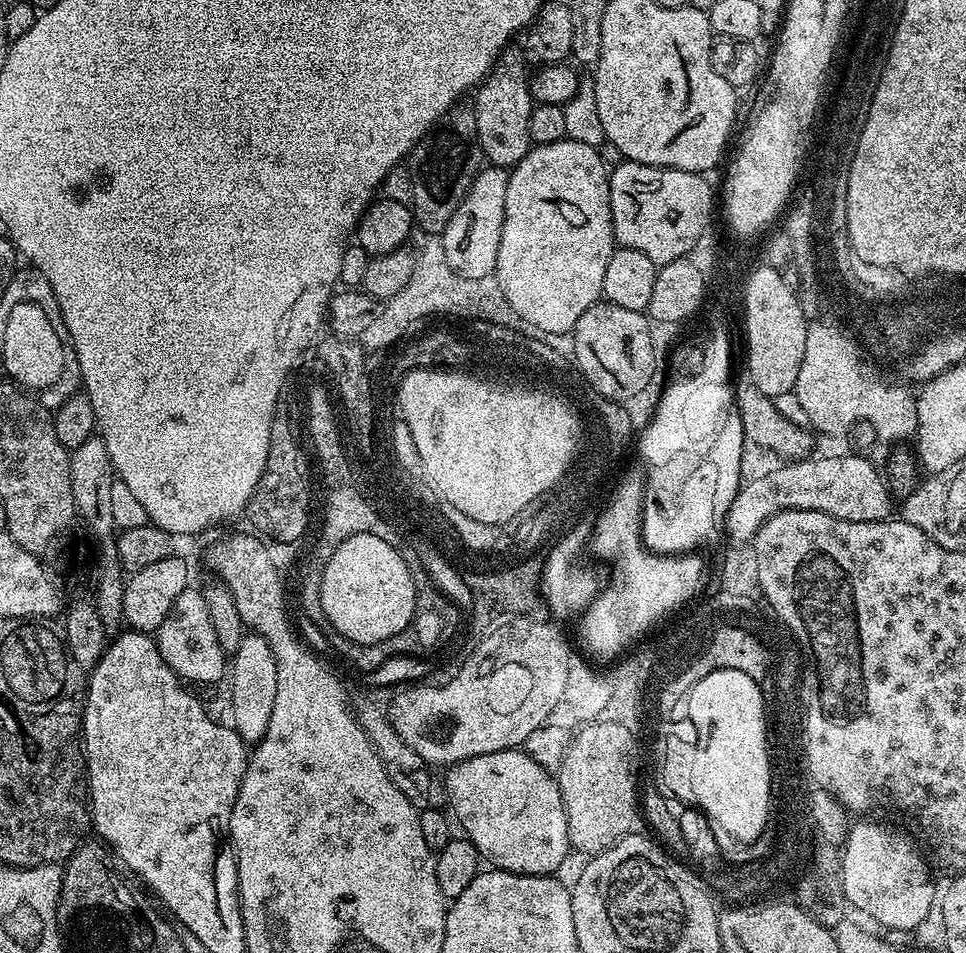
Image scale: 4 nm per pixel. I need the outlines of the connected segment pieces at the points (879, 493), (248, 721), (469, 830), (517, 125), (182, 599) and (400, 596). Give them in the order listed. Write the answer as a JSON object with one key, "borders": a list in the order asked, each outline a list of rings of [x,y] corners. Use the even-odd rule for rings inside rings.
{"borders":[[[[849,454],[824,458],[817,455],[813,459],[774,468],[754,480],[745,479],[725,518],[726,536],[740,536],[740,540],[751,541],[763,524],[791,508],[800,512],[825,512],[828,515],[825,517],[849,524],[879,524],[893,515],[894,502],[886,502],[886,493],[890,490],[882,490],[886,482],[878,482],[882,474],[870,470],[873,461],[869,457]]],[[[245,634],[241,638],[235,655],[230,660],[230,680],[232,676],[232,720],[231,727],[243,738],[245,745],[255,746],[264,739],[266,726],[270,726],[270,710],[274,710],[274,694],[278,690],[278,670],[276,659],[264,636]]],[[[507,748],[459,761],[447,769],[448,776],[443,777],[443,785],[447,803],[452,804],[451,815],[459,827],[460,824],[464,827],[463,835],[487,863],[488,860],[492,863],[489,865],[493,869],[523,876],[550,876],[562,866],[562,858],[566,858],[570,850],[564,799],[559,779],[544,768],[547,767],[541,761],[520,748]]],[[[509,46],[500,54],[500,59],[492,67],[492,71],[475,89],[476,125],[478,126],[478,142],[483,159],[489,165],[505,170],[516,167],[516,163],[533,147],[530,138],[530,114],[534,107],[532,86],[529,77],[524,77],[526,61],[523,51]]],[[[189,586],[182,590],[182,594],[178,594],[170,614],[164,619],[162,626],[156,629],[154,639],[166,666],[170,666],[170,670],[174,670],[181,680],[212,684],[223,676],[225,679],[226,655],[214,634],[210,612],[199,587],[196,589],[195,586]]],[[[358,533],[346,538],[334,554],[330,554],[330,562],[326,562],[326,570],[322,574],[320,601],[324,611],[324,619],[336,636],[345,636],[352,644],[370,644],[382,642],[406,629],[418,611],[416,600],[416,584],[412,581],[412,572],[406,561],[400,557],[401,549],[376,537],[372,533]]]]}

